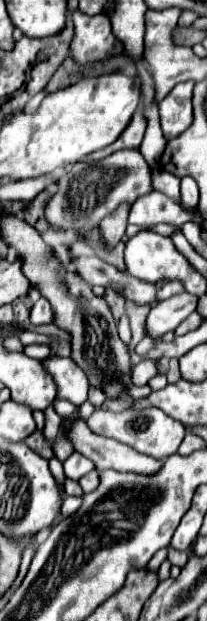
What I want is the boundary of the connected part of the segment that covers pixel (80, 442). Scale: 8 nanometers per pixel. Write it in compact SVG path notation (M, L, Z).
M76 420L68 436L76 452L90 458L98 470L116 470L116 472L134 472L152 476L162 468L160 460L140 454L112 438L94 434L84 420Z

